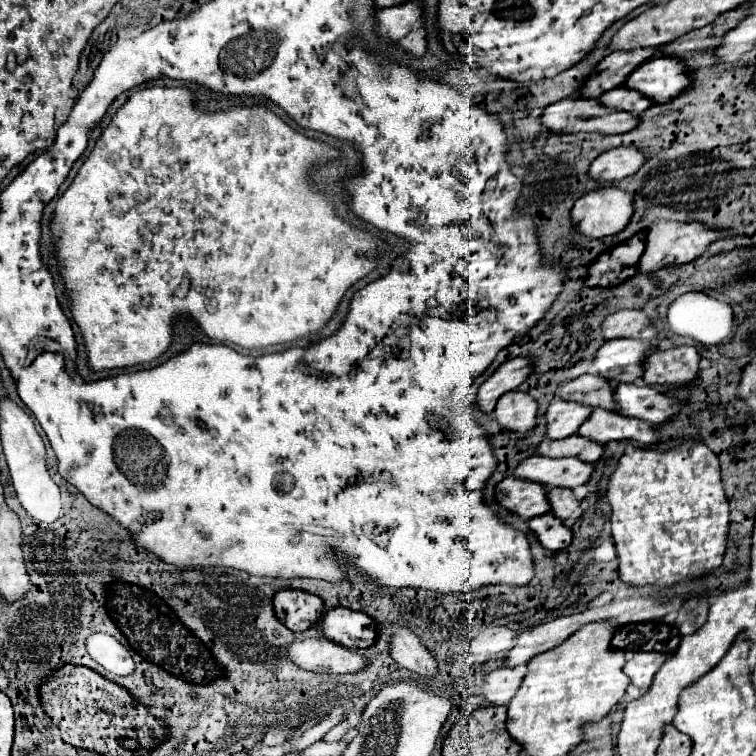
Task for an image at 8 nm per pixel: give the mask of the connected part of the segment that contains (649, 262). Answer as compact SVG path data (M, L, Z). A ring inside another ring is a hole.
M656 222L648 228L646 250L640 258L638 272L652 272L666 264L688 264L700 258L708 250L708 246L720 238L724 236L718 230L708 228L702 222Z

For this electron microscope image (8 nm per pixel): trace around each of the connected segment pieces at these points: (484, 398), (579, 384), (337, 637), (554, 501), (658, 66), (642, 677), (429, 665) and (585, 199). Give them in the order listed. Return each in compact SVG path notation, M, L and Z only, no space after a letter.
M512 358L504 362L482 386L478 392L478 408L484 414L490 414L498 398L510 390L516 390L528 376L534 372L534 364L528 358Z
M584 374L576 380L570 380L566 384L560 384L558 388L558 398L564 400L574 400L580 404L588 404L594 408L604 408L604 410L618 410L616 402L612 400L612 384L610 380L604 380L602 376L592 376Z
M334 608L324 614L316 624L328 640L334 640L346 648L370 648L376 644L378 630L376 620L364 612L354 612L348 608Z
M552 488L548 492L548 500L552 504L552 514L556 514L560 520L578 520L584 514L580 500L568 488Z
M660 56L638 66L628 76L624 86L646 94L658 104L666 104L668 100L680 96L680 88L688 88L688 84L692 84L688 72L690 68L686 62L670 56Z
M632 652L624 664L624 674L642 692L648 692L652 678L660 670L664 660L666 660L666 656L660 652Z
M404 626L394 628L390 654L402 668L408 668L424 678L434 678L438 674L438 664L430 650L418 640L416 634L412 634L412 630Z
M616 186L586 192L572 208L572 222L592 238L622 232L634 214L634 196Z

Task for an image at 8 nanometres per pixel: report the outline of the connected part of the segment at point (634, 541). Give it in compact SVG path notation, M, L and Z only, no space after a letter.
M686 440L682 446L676 446L676 448L666 450L666 452L628 446L624 456L618 462L616 472L610 478L610 488L606 492L606 498L608 498L608 502L612 506L612 538L614 538L616 552L618 552L618 562L620 562L620 580L626 582L628 586L654 584L658 588L670 588L674 584L680 584L682 580L692 580L692 578L706 576L708 572L716 570L722 564L722 558L724 558L724 552L726 552L726 540L728 540L728 500L726 500L726 494L724 494L724 488L722 488L722 482L720 482L718 458L702 442Z

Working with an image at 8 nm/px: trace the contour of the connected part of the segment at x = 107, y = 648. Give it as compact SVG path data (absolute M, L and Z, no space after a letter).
M92 634L86 642L86 648L100 666L116 676L128 676L136 668L130 652L114 636Z

